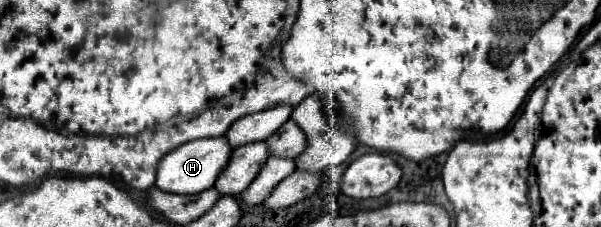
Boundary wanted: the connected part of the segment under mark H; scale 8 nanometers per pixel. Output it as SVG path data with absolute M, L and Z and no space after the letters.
M224 136L220 138L202 138L194 142L186 142L172 152L164 156L164 160L158 162L158 188L172 194L200 194L214 186L214 180L222 172L222 168L228 164L230 158L230 144Z

